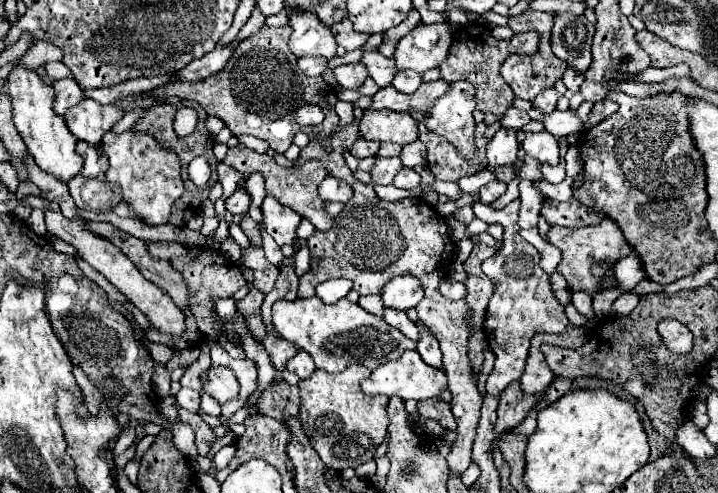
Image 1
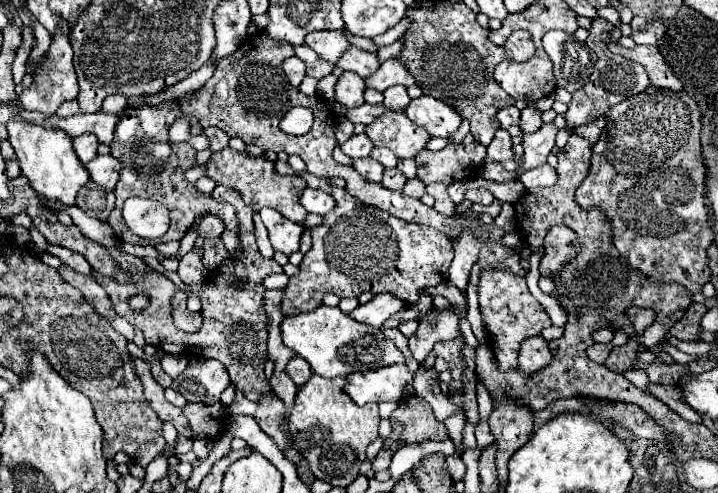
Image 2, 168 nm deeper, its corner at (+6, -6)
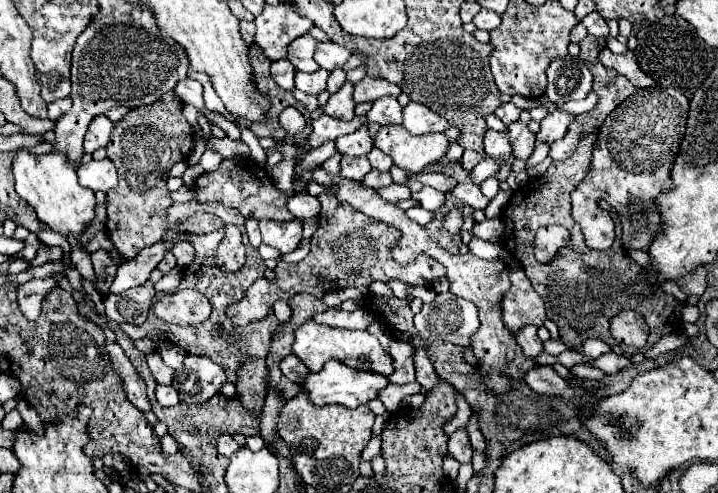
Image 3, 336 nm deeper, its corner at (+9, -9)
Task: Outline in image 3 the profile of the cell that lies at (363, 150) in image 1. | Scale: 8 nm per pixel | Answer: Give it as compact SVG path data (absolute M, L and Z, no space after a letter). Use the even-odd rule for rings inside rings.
M367 124L357 128L353 134L337 138L335 146L337 146L337 150L341 154L347 154L347 156L365 156L373 148L373 140L371 140L371 136L367 132Z

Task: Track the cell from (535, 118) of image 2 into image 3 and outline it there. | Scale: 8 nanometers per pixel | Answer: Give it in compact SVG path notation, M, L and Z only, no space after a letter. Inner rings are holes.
M515 122L509 126L509 136L511 136L511 148L513 156L519 160L527 160L533 154L535 146L535 134L529 132L529 128L521 122Z

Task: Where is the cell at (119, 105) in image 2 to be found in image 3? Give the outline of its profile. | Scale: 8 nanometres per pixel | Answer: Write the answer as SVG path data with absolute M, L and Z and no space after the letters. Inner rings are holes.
M107 116L93 118L93 122L89 124L89 130L85 134L85 144L83 144L85 146L85 152L91 154L93 150L107 146L111 130L113 130L113 122L109 122Z

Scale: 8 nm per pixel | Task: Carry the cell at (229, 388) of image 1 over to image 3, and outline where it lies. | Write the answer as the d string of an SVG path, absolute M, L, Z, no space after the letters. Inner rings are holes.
M187 354L183 366L175 372L173 388L179 392L181 402L197 404L219 394L225 382L223 368L211 358Z

